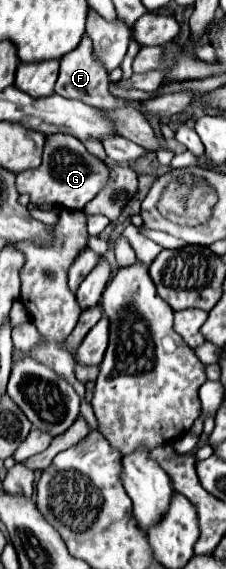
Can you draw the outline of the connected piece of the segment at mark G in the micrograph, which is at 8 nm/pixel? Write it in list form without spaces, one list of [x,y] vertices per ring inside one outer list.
[[[58,133],[58,135],[46,137],[42,165],[16,175],[16,187],[20,195],[28,193],[30,203],[34,205],[50,203],[50,205],[60,205],[64,209],[84,209],[84,205],[92,201],[92,197],[96,197],[100,187],[104,187],[106,179],[108,179],[106,163],[102,163],[100,159],[94,159],[86,151],[80,139]]]

